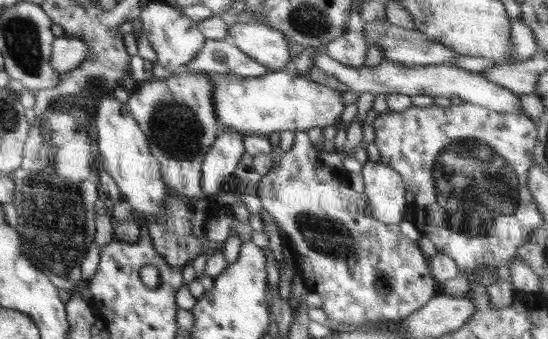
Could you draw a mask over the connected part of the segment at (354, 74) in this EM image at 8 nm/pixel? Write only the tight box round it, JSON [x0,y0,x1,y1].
[314,49,521,113]

